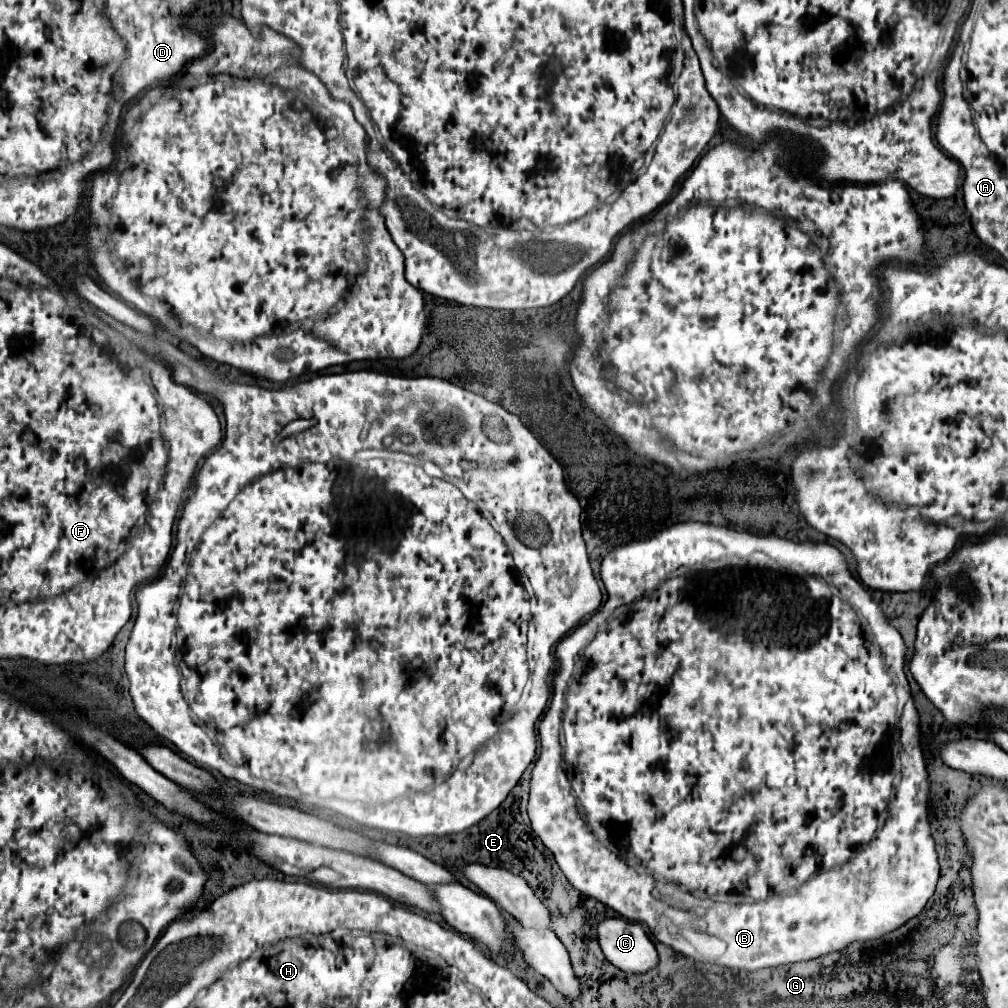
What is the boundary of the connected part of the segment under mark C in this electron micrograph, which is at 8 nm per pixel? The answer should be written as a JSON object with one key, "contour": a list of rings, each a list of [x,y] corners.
{"contour":[[[606,919],[598,925],[598,941],[606,959],[626,973],[648,973],[658,965],[658,953],[640,923]]]}

